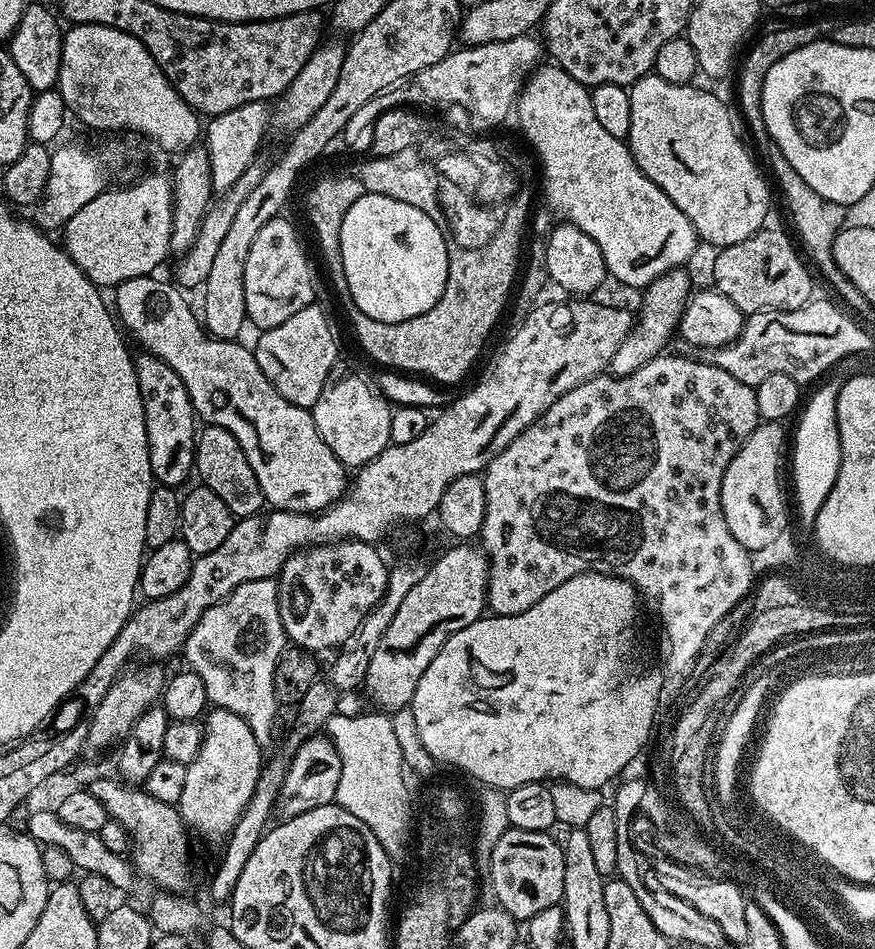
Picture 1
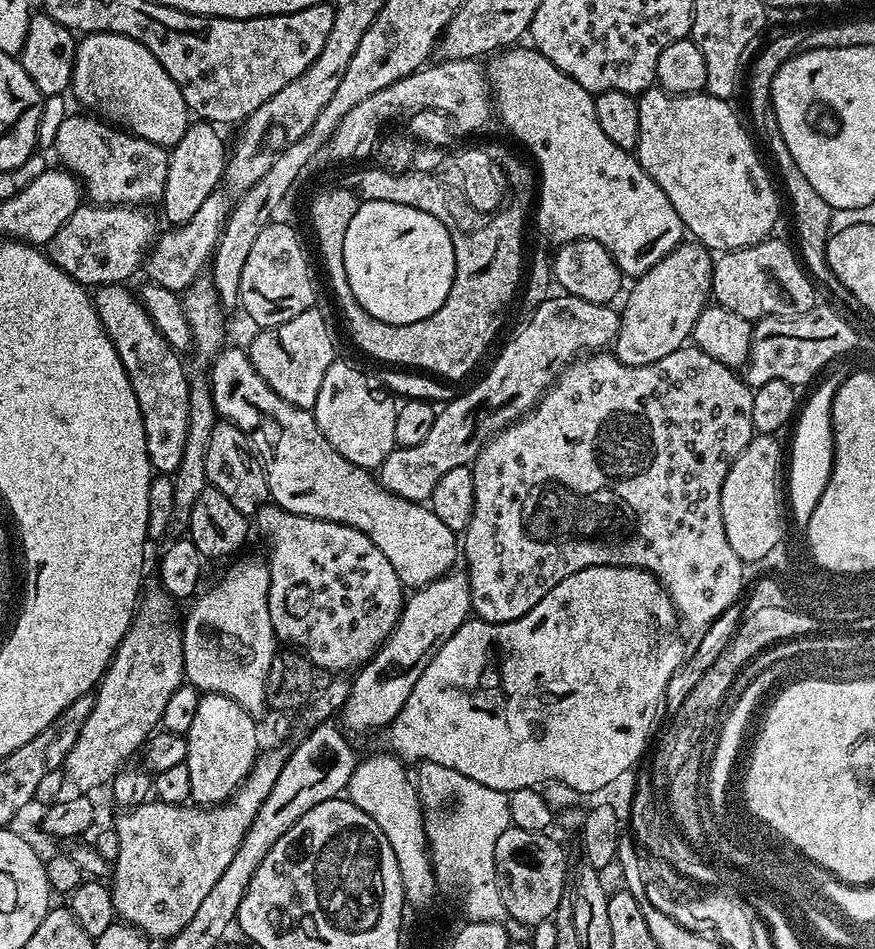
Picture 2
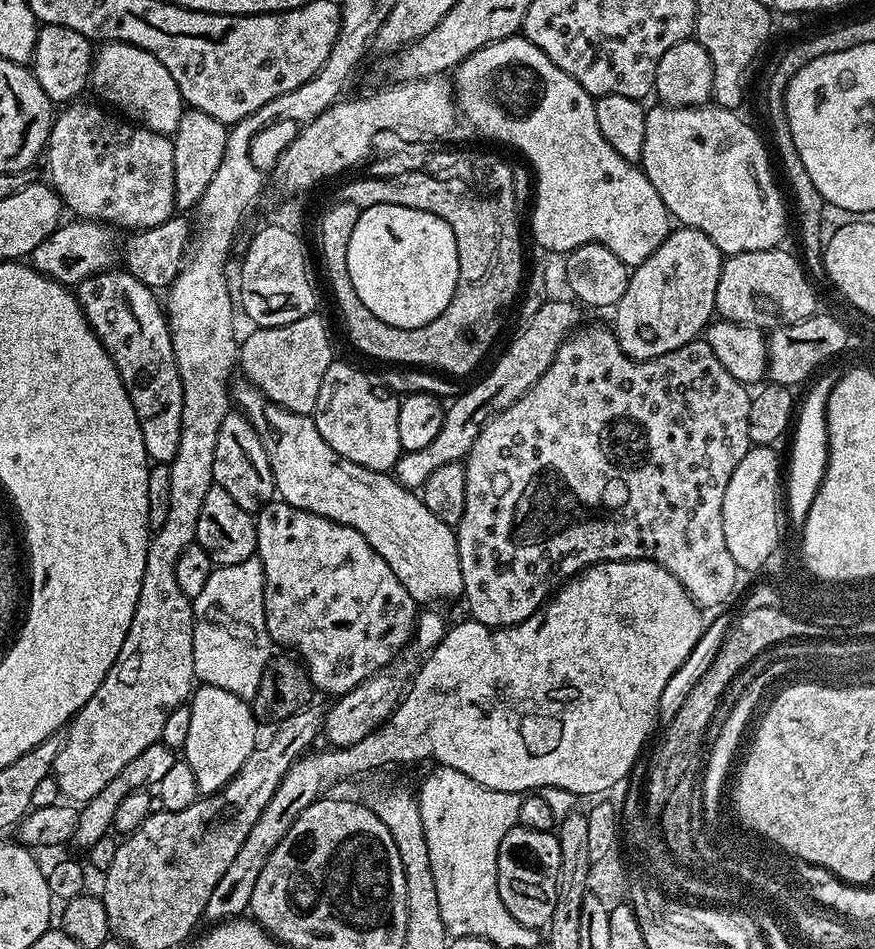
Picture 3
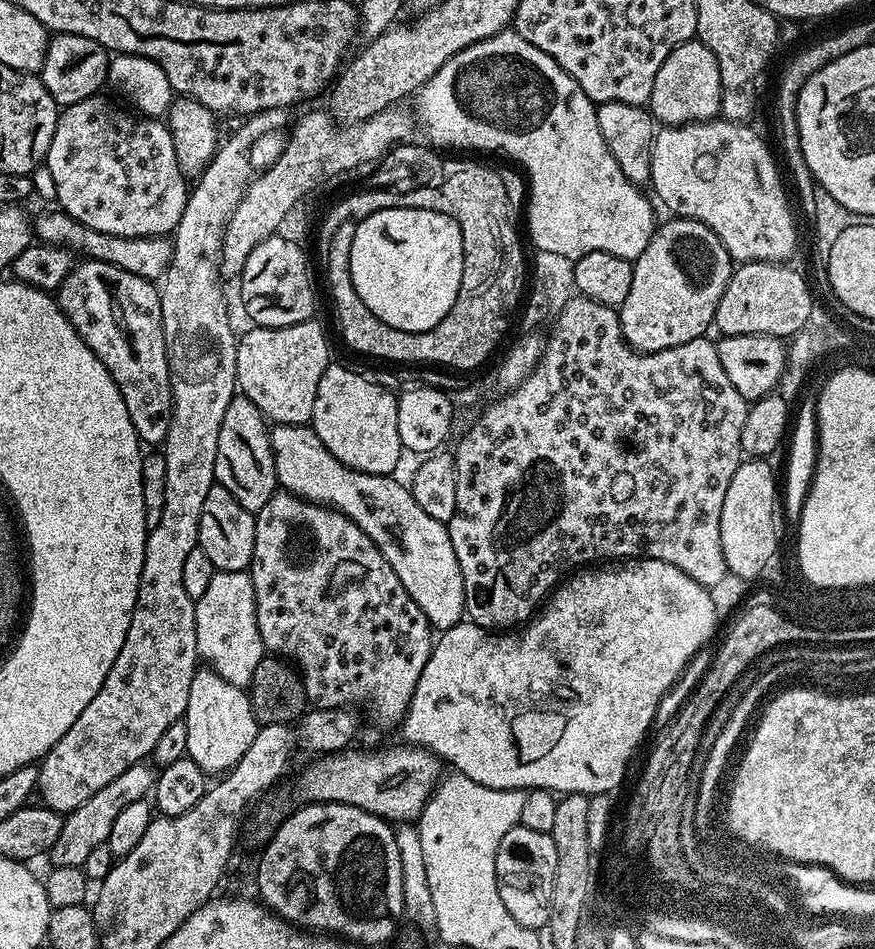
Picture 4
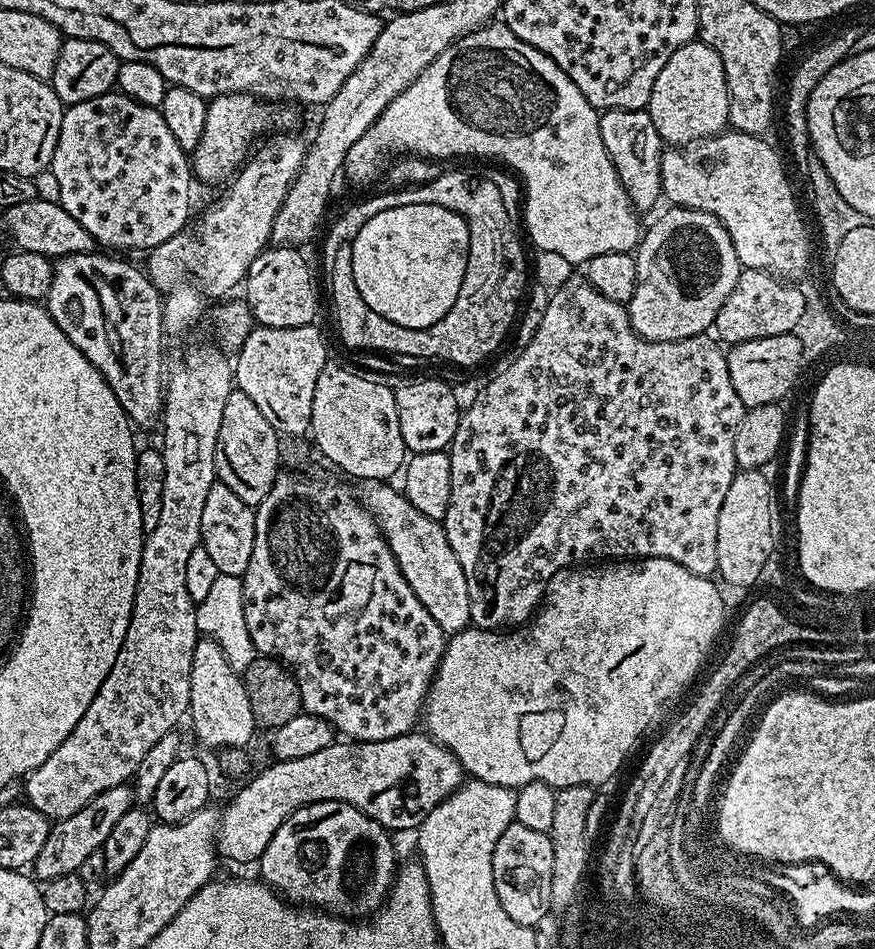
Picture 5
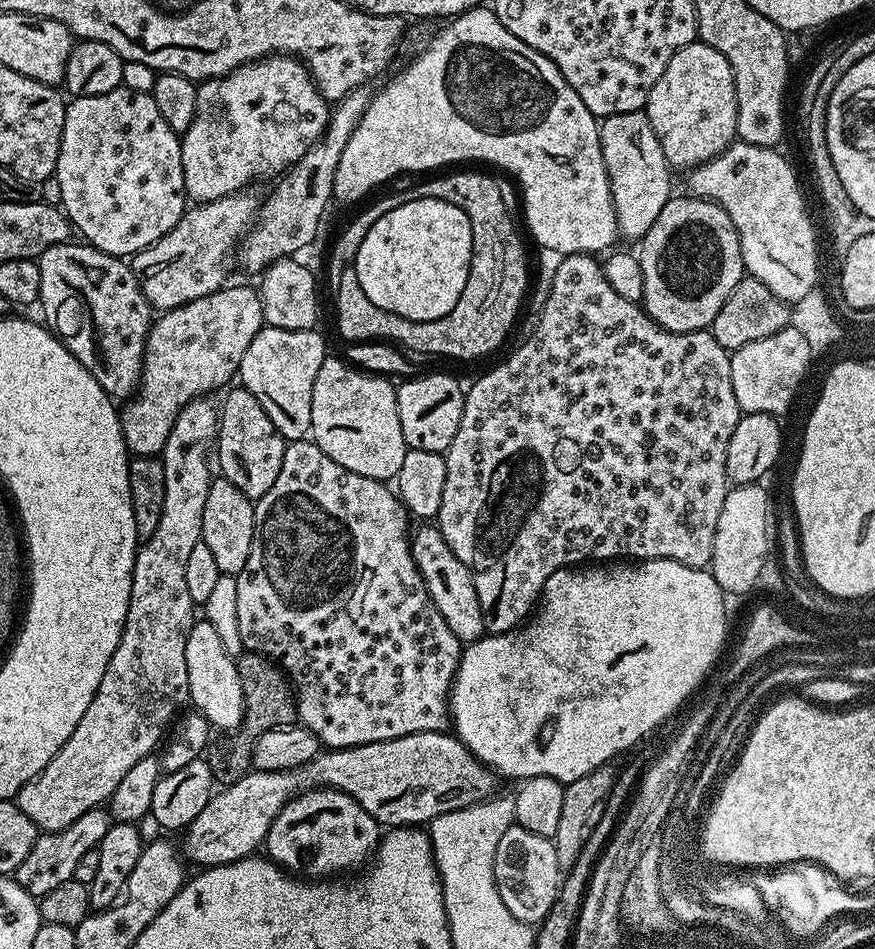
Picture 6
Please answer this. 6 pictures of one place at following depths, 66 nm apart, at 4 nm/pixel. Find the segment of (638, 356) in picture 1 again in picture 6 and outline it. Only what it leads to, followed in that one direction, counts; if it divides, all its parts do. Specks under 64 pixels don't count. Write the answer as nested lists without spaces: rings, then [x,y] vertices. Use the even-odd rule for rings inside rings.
[[[674,194],[662,206],[662,214],[654,218],[654,226],[646,230],[639,241],[638,255],[642,266],[642,290],[644,298],[642,307],[650,319],[658,326],[671,332],[702,332],[714,322],[718,310],[722,310],[722,302],[730,298],[734,286],[744,279],[746,269],[742,258],[742,246],[738,238],[738,230],[713,200],[695,194]]]

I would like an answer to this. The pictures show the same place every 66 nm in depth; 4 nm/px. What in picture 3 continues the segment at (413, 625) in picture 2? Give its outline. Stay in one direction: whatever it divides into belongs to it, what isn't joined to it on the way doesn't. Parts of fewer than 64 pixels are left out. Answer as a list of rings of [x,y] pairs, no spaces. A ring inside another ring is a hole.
[[[421,611],[416,617],[416,631],[408,645],[402,649],[382,670],[378,670],[368,680],[363,680],[358,687],[350,690],[345,696],[335,701],[333,708],[329,707],[324,713],[322,736],[331,747],[345,748],[354,746],[354,742],[362,742],[366,734],[370,734],[380,724],[387,722],[396,711],[406,691],[406,682],[420,671],[420,665],[435,650],[438,642],[442,642],[446,631],[444,616],[440,612]]]

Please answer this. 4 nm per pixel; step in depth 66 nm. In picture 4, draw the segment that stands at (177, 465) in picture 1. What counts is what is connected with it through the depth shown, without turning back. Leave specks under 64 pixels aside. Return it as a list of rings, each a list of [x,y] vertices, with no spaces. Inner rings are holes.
[[[89,258],[80,261],[59,286],[59,306],[74,326],[74,330],[78,330],[82,342],[86,342],[86,346],[90,346],[90,350],[98,354],[102,366],[110,370],[110,378],[114,378],[126,402],[126,410],[130,410],[130,422],[134,422],[134,430],[138,434],[141,445],[163,445],[167,438],[167,431],[170,430],[172,392],[171,372],[168,369],[167,348],[162,330],[160,288],[153,281],[136,277],[120,269],[118,265]]]

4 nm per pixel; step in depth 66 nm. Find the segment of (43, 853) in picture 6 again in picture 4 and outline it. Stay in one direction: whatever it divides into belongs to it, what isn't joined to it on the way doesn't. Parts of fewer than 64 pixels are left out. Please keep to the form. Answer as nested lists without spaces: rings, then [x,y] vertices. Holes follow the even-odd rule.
[[[141,762],[130,766],[130,770],[122,770],[122,774],[118,774],[118,778],[110,782],[110,786],[102,786],[102,790],[94,794],[94,798],[86,798],[82,806],[67,813],[62,822],[62,831],[58,834],[50,853],[51,863],[55,866],[83,868],[89,854],[108,842],[110,826],[114,826],[118,814],[122,814],[122,810],[126,810],[130,802],[145,799],[155,789],[157,775],[157,769],[151,763]]]

